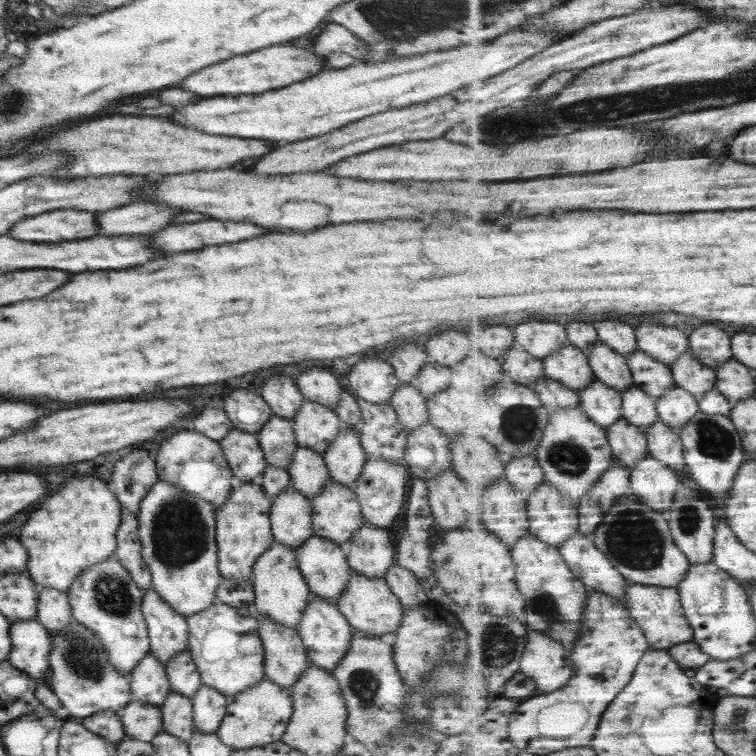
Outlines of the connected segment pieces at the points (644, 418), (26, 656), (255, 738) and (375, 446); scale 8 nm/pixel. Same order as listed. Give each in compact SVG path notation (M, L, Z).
M635 385L624 393L624 416L632 424L648 431L648 428L656 425L661 420L658 405L659 399Z
M36 618L10 624L12 649L7 661L37 682L47 681L52 640L48 629Z
M263 678L254 686L230 698L226 716L222 719L215 734L233 750L266 746L281 740L292 713L293 702L290 688L284 688L267 678Z
M356 396L362 413L359 429L360 442L367 458L400 460L405 456L408 432L389 404L366 402Z

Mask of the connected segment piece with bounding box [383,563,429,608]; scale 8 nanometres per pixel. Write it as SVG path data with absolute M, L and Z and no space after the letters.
M396 563L388 569L383 579L390 587L390 592L398 597L403 608L423 608L429 601L414 574Z

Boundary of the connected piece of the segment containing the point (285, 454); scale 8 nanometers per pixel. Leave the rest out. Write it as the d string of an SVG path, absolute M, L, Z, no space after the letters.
M273 414L256 436L266 462L276 468L288 469L297 449L293 422Z

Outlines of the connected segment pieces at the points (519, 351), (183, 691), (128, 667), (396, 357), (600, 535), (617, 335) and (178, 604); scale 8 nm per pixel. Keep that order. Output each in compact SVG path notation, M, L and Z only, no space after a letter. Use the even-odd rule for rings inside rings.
M517 343L502 361L508 377L526 386L534 386L535 382L543 380L546 375L544 361L540 361Z
M189 649L177 654L165 664L171 692L191 698L201 687L201 676L193 661Z
M114 556L81 572L67 592L73 618L92 630L100 639L109 664L123 674L130 675L135 666L150 653L149 634L141 611L143 593Z
M404 344L388 358L388 362L393 366L399 382L415 383L420 369L426 364L426 358L428 354L424 348L416 344Z
M629 492L617 502L592 535L596 546L611 558L629 584L679 588L692 568L691 558L676 544L668 515L641 500L642 497Z
M606 320L598 326L599 340L620 355L630 358L639 350L639 338L634 326L620 320Z
M163 480L154 483L148 494L140 501L137 514L138 536L142 558L151 572L151 588L184 617L199 613L217 602L216 589L223 577L218 570L215 513L209 502L196 498L193 493Z

